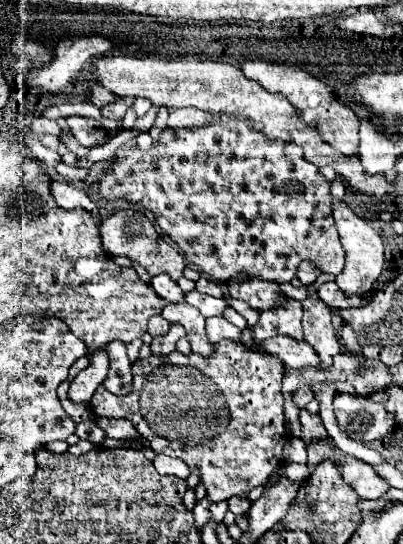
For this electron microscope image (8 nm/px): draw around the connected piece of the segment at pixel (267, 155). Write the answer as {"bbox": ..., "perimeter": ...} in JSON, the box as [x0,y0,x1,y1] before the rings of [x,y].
{"bbox":[99,119,343,283],"perimeter":[[[217,119],[211,125],[205,125],[205,127],[199,127],[199,129],[163,129],[161,137],[153,143],[153,147],[149,151],[141,151],[139,147],[119,149],[115,153],[115,157],[113,157],[113,163],[103,171],[99,195],[103,199],[109,199],[109,201],[111,199],[125,199],[129,203],[139,203],[145,209],[149,209],[153,213],[153,217],[155,217],[155,223],[161,227],[163,235],[167,235],[173,243],[177,243],[177,247],[187,257],[187,261],[197,265],[199,271],[205,273],[207,277],[217,279],[221,283],[225,283],[229,277],[235,277],[235,275],[241,275],[241,273],[251,275],[251,277],[259,275],[259,277],[263,277],[267,281],[275,281],[275,283],[289,283],[295,277],[295,269],[303,259],[315,261],[315,265],[323,273],[339,275],[343,271],[343,247],[339,243],[339,235],[337,235],[335,221],[333,221],[333,215],[331,215],[333,195],[329,193],[329,181],[319,173],[319,169],[315,165],[305,161],[303,149],[299,145],[269,139],[263,133],[251,129],[249,123],[245,125],[241,121]]]}

